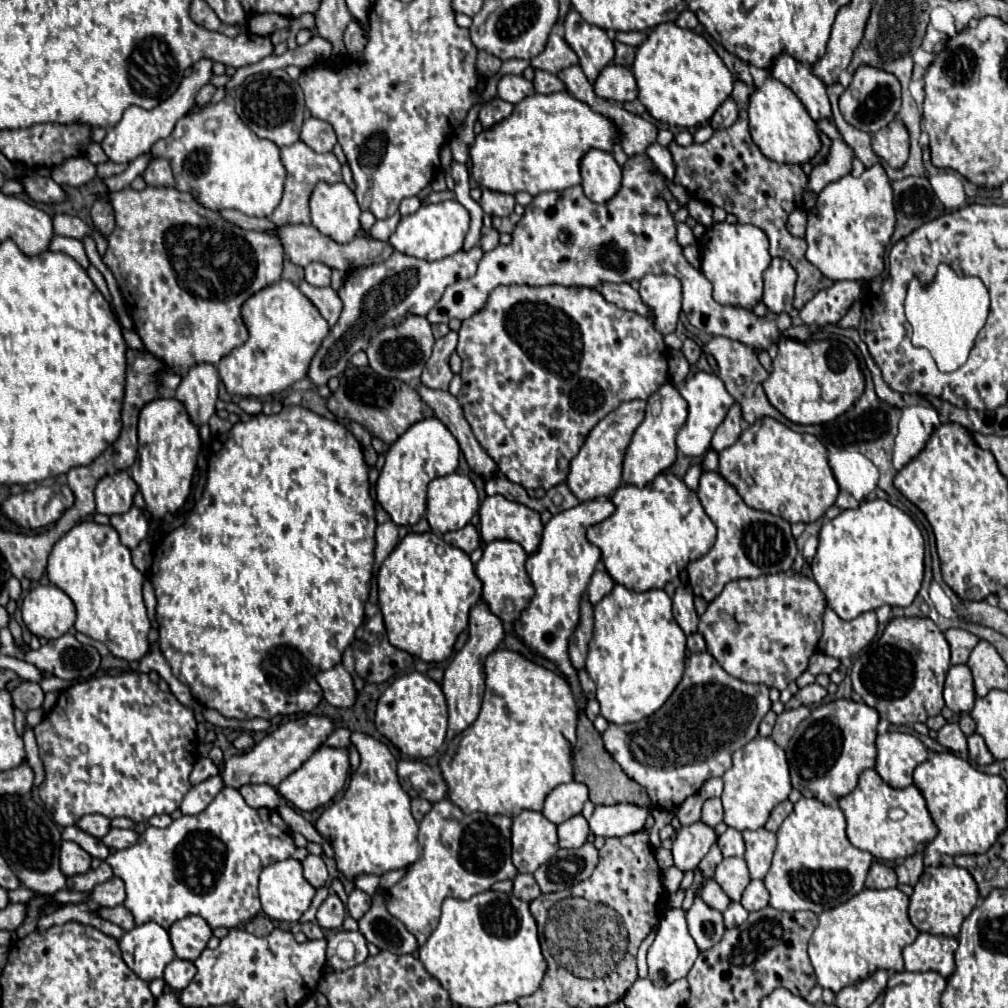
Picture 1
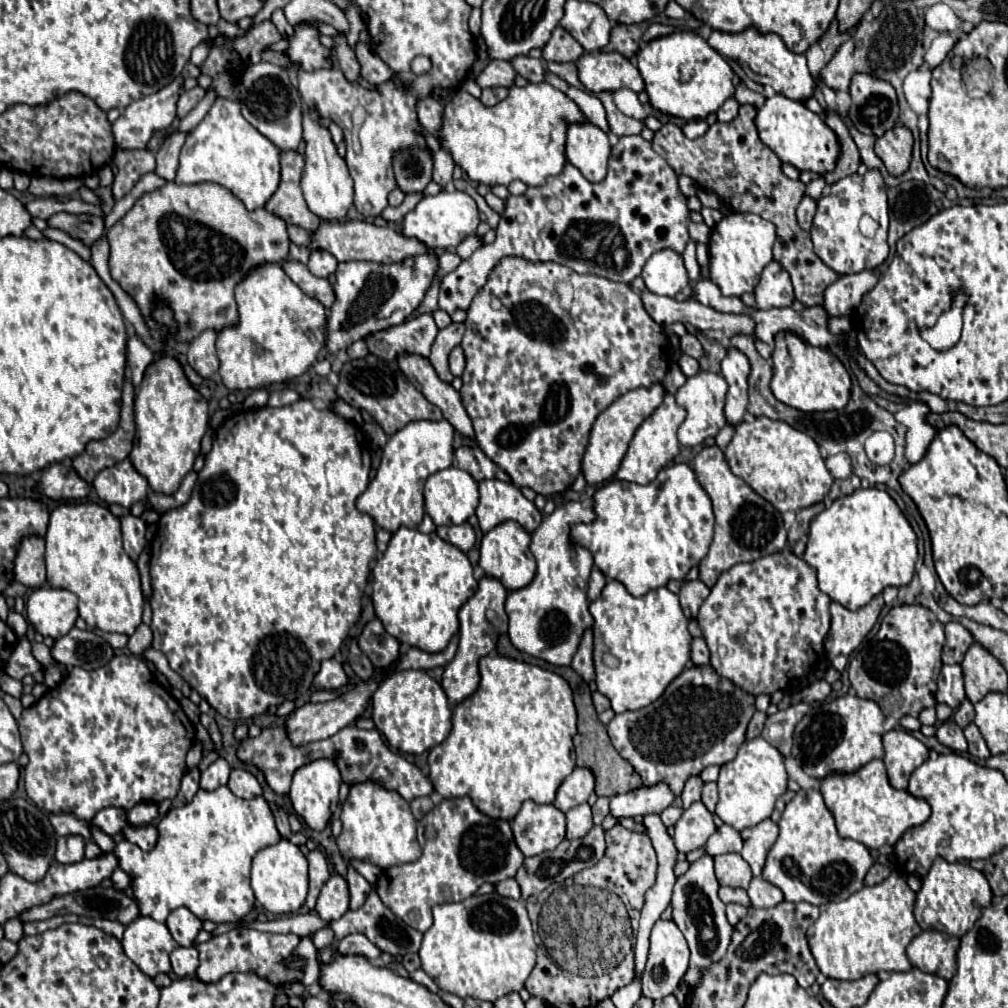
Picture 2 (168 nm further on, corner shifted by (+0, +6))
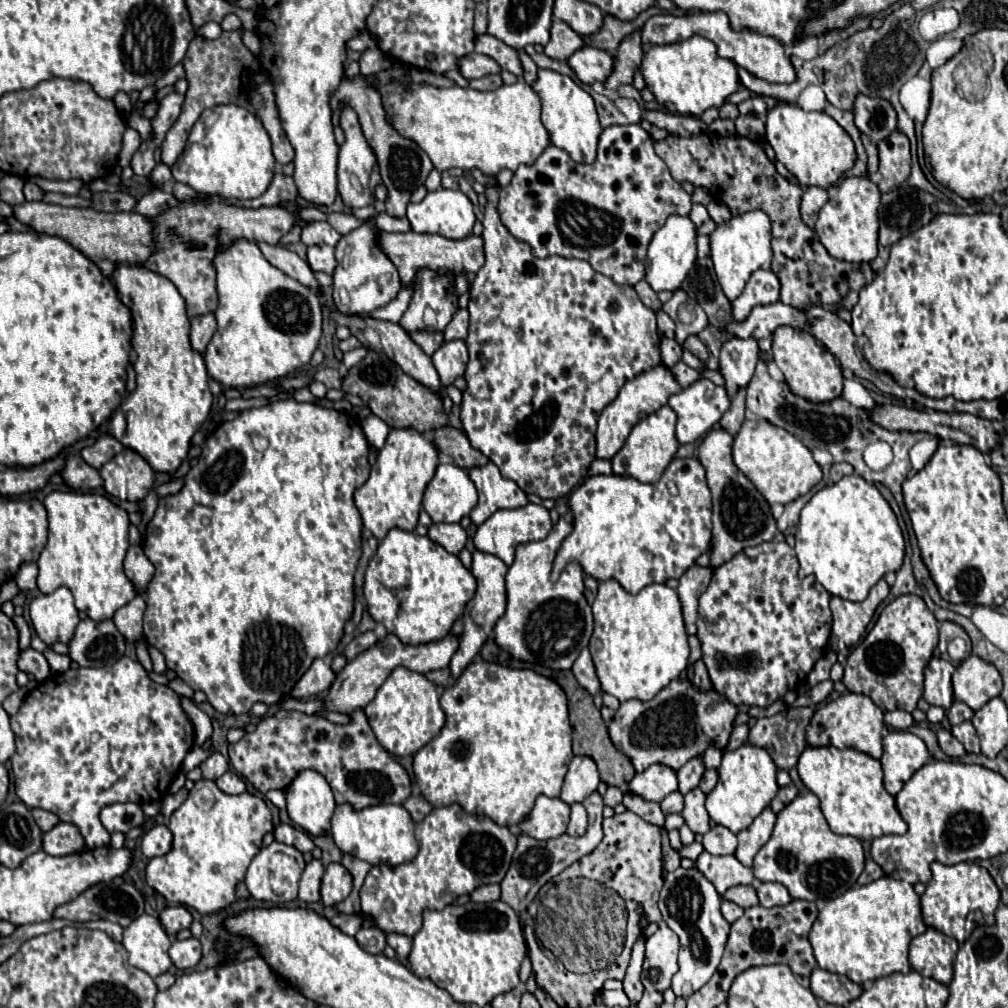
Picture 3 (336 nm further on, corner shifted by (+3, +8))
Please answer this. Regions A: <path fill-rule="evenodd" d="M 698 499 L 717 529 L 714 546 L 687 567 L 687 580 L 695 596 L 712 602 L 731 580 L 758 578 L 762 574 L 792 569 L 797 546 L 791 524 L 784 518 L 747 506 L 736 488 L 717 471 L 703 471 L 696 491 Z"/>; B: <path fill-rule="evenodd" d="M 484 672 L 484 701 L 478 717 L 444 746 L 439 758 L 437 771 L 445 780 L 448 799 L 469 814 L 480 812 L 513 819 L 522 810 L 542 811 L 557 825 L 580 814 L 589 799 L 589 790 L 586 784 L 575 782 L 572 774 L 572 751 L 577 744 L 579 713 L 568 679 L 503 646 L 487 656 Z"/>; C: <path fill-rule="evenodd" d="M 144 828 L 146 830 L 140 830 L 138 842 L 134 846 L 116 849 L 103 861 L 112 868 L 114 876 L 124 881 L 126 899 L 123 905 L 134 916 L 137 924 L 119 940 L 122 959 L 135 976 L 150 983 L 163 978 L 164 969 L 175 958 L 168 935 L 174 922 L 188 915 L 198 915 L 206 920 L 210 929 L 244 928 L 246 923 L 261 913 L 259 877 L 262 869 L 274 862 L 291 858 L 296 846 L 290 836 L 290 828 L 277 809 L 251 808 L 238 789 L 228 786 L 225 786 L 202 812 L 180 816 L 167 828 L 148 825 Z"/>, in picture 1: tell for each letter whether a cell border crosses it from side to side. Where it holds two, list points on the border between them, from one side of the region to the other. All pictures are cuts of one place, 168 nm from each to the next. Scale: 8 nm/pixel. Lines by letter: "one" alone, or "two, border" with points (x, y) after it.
A: one
B: two, border (572, 779), (560, 783), (544, 799), (542, 810)
C: two, border (137, 925), (153, 921), (167, 931)

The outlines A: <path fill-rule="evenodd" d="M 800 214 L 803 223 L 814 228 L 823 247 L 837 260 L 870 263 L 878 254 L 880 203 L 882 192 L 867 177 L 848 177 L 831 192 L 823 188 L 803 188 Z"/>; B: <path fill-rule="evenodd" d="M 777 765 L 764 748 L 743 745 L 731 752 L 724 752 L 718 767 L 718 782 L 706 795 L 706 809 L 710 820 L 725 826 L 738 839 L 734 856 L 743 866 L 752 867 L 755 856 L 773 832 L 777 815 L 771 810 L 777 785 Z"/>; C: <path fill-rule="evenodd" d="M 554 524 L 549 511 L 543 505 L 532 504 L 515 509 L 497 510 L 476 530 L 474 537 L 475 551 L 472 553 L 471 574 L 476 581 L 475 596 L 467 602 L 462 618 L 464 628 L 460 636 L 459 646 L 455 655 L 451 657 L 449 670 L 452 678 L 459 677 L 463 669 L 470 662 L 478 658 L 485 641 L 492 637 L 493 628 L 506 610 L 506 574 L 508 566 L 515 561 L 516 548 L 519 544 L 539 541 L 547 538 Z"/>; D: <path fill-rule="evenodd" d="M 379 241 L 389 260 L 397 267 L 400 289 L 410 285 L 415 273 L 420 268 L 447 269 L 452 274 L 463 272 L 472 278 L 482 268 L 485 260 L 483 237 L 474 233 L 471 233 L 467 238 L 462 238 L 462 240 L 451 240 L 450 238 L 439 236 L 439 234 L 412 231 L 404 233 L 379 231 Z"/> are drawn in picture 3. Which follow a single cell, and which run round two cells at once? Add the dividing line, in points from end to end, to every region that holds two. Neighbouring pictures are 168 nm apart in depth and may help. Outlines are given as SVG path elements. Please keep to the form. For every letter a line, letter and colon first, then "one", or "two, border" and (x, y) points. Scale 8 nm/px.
A: two, border (831, 192), (818, 212), (814, 227)
B: two, border (769, 807), (765, 807), (747, 827), (735, 834)
C: two, border (476, 549), (496, 555), (507, 567)
D: one

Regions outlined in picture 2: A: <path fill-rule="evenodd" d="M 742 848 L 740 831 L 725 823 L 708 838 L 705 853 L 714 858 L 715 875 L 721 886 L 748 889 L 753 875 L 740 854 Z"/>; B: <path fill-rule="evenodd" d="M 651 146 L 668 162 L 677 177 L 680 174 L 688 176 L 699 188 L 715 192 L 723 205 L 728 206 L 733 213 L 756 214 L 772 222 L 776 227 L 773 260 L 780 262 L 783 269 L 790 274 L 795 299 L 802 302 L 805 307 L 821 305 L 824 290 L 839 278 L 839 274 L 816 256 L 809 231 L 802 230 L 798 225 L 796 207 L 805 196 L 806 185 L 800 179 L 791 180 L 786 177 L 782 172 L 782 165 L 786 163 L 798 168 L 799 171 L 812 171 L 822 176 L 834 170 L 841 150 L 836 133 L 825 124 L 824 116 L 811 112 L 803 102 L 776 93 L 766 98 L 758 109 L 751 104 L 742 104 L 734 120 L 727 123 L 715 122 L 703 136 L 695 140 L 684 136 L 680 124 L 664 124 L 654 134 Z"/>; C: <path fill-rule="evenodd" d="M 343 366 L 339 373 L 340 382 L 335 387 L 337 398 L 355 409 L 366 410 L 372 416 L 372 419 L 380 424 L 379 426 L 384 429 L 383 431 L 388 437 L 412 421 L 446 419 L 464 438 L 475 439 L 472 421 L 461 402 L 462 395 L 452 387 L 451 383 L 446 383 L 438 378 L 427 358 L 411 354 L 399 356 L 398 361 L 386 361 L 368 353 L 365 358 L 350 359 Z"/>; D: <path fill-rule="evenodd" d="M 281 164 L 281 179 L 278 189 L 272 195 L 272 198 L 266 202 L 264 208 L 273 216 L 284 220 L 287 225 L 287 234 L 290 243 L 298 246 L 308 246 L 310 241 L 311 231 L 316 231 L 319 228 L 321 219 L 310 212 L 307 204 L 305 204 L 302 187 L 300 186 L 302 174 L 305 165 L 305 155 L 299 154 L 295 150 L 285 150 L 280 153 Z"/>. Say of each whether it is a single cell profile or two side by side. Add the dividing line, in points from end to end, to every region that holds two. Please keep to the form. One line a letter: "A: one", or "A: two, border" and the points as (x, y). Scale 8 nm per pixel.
A: two, border (739, 853), (728, 852), (712, 856)
B: two, border (757, 109), (754, 116), (757, 135), (782, 163)
C: two, border (397, 361), (397, 365), (405, 377), (441, 412), (443, 418)
D: two, border (287, 225), (289, 223), (299, 225), (310, 231)

